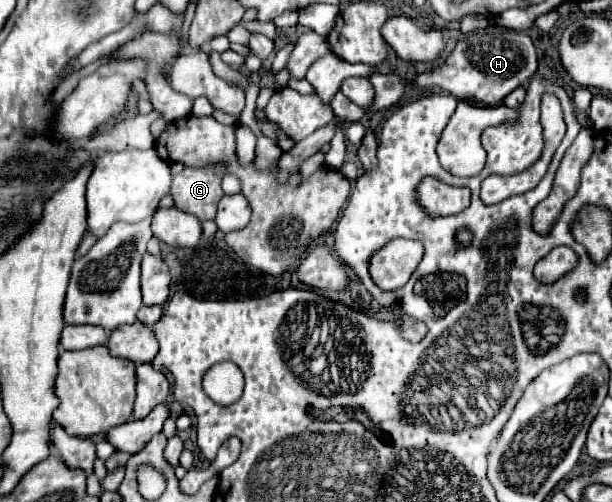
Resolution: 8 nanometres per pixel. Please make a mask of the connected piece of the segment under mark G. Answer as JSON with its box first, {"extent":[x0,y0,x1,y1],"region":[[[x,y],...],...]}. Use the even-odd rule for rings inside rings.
{"extent":[172,168,224,222],"region":[[[184,168],[184,172],[172,180],[172,198],[176,208],[194,214],[200,222],[214,220],[218,202],[224,196],[220,182],[222,176],[212,170]]]}

